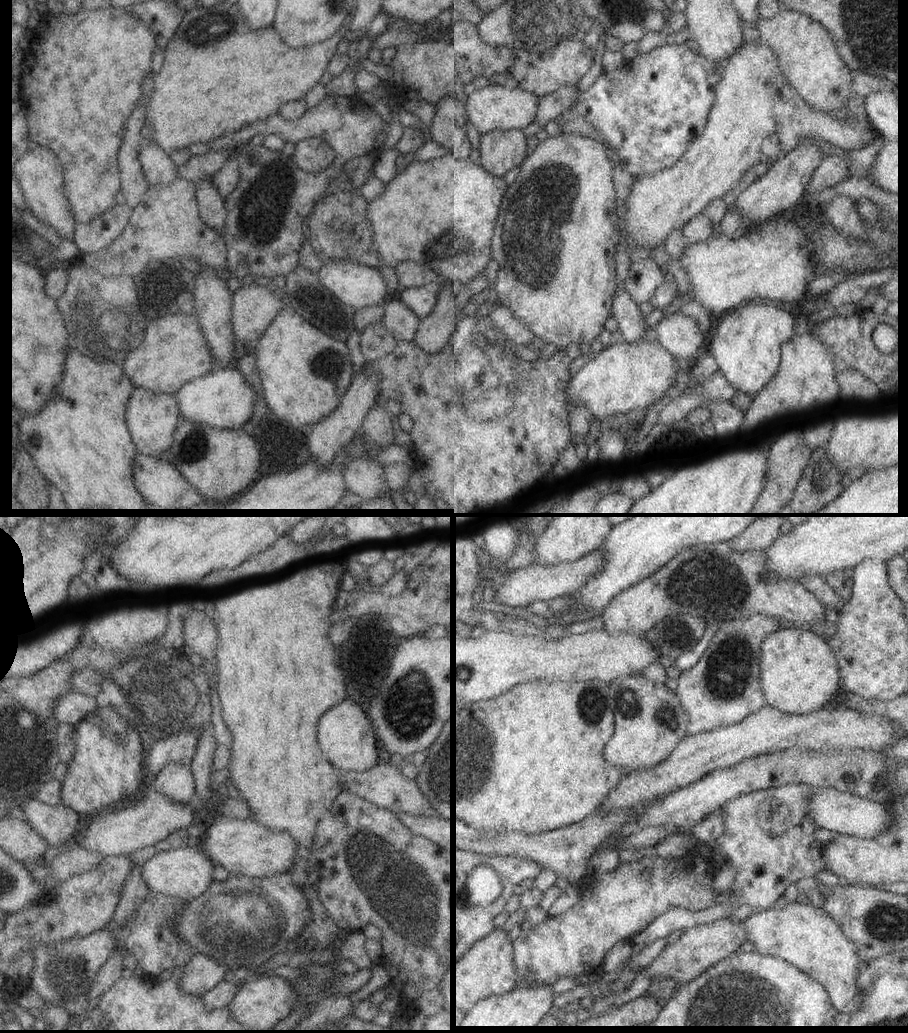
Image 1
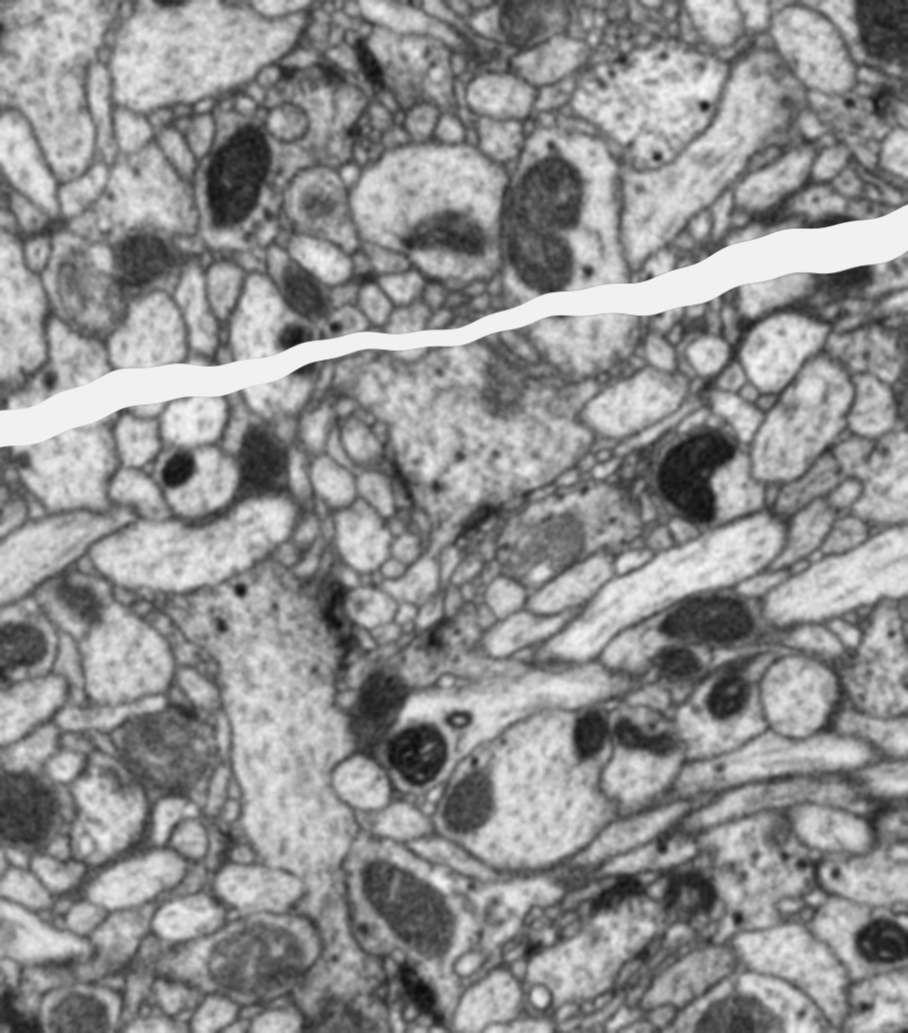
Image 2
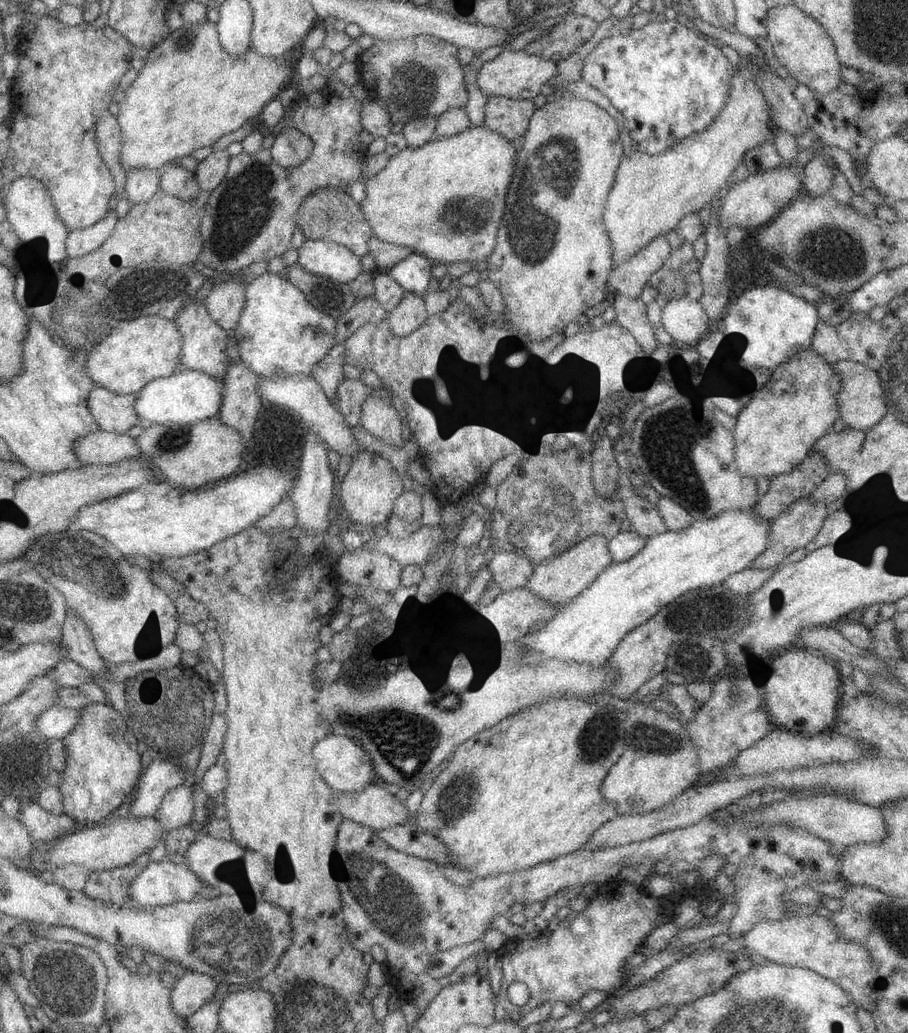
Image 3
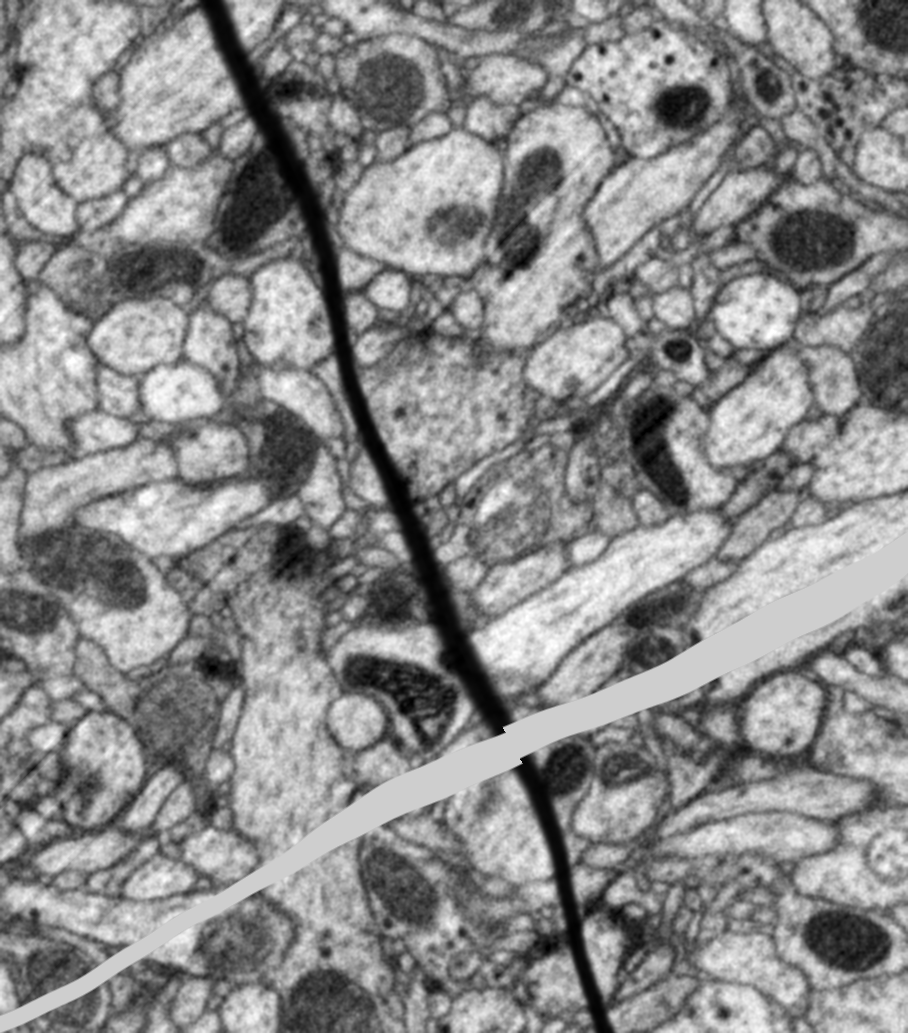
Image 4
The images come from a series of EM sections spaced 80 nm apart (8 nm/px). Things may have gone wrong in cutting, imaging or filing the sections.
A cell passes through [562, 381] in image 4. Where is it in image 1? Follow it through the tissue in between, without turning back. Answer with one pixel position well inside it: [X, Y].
[628, 378]

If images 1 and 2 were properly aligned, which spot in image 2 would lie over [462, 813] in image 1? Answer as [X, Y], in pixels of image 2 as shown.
[474, 844]

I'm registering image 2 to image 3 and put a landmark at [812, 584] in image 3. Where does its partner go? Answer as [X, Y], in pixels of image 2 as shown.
[815, 590]

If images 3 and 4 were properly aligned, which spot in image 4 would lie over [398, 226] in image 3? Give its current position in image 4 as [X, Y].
[372, 241]

